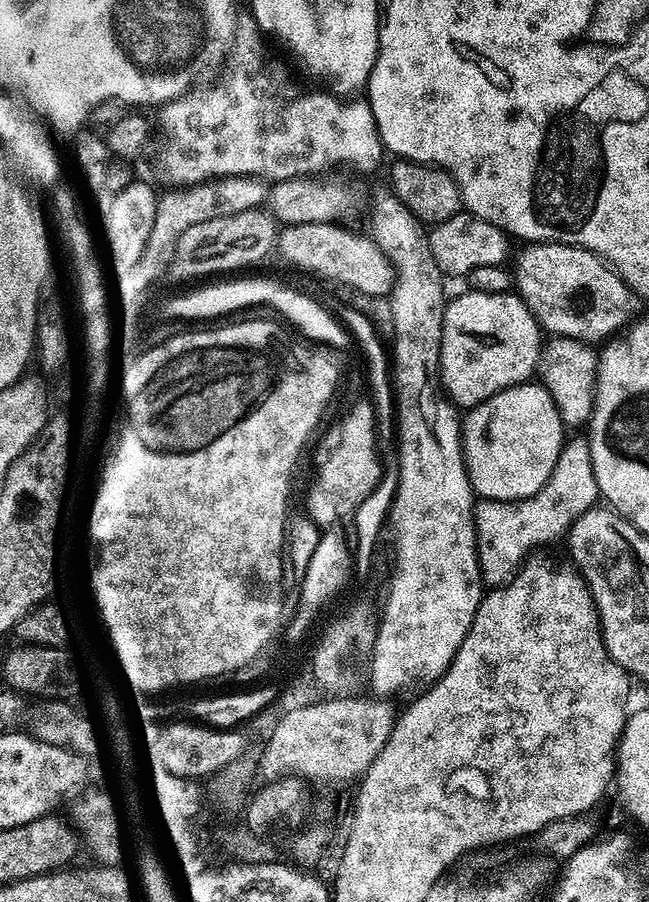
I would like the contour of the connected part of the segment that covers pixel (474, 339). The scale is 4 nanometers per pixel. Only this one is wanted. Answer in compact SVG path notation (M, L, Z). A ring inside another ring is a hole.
M466 290L461 296L456 296L447 301L444 305L444 325L442 326L442 338L440 339L440 370L439 379L444 379L444 388L452 395L452 400L456 404L461 404L464 410L475 408L483 400L490 398L492 395L498 394L500 391L506 390L508 387L514 387L515 384L527 384L537 375L540 358L542 355L542 329L539 320L528 309L527 304L520 299L519 295L513 294L511 291L502 293L478 292Z

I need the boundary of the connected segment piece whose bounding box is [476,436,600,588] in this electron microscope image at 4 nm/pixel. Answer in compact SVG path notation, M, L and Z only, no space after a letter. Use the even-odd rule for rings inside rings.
M572 437L562 447L560 461L541 491L515 502L482 500L476 508L477 549L481 576L489 587L503 587L532 554L532 550L560 539L586 509L599 499L597 479L587 437Z

